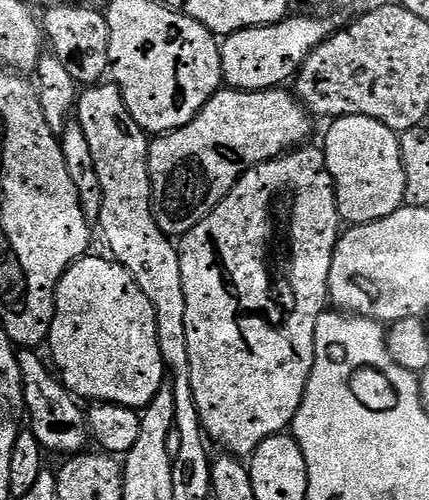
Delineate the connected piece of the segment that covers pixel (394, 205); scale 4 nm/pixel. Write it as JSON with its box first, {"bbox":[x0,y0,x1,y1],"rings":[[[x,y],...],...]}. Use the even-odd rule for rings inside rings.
{"bbox":[322,117,406,226],"rings":[[[338,117],[331,122],[322,148],[326,167],[336,184],[336,206],[341,222],[349,226],[386,219],[404,205],[406,171],[402,167],[400,138],[381,121],[369,117]]]}

